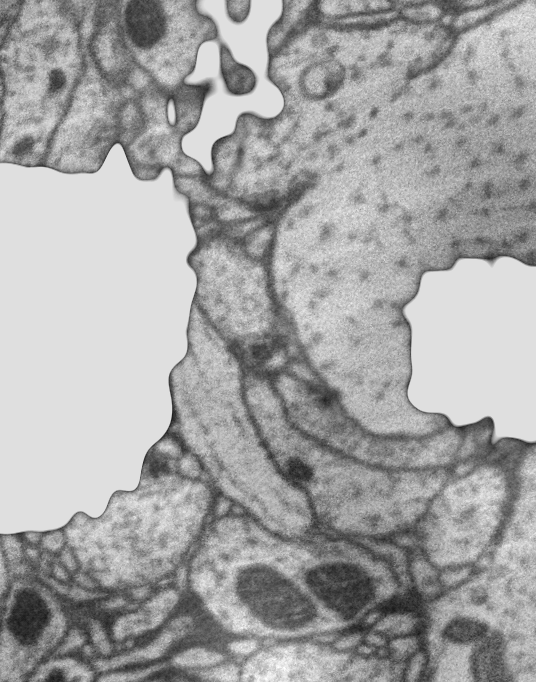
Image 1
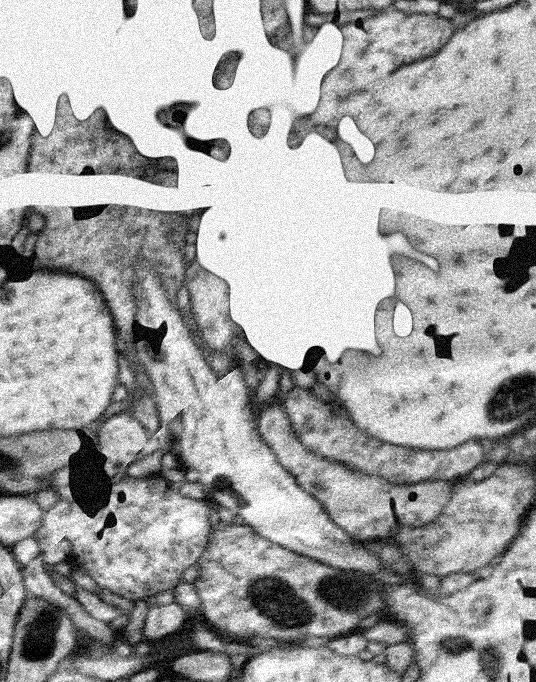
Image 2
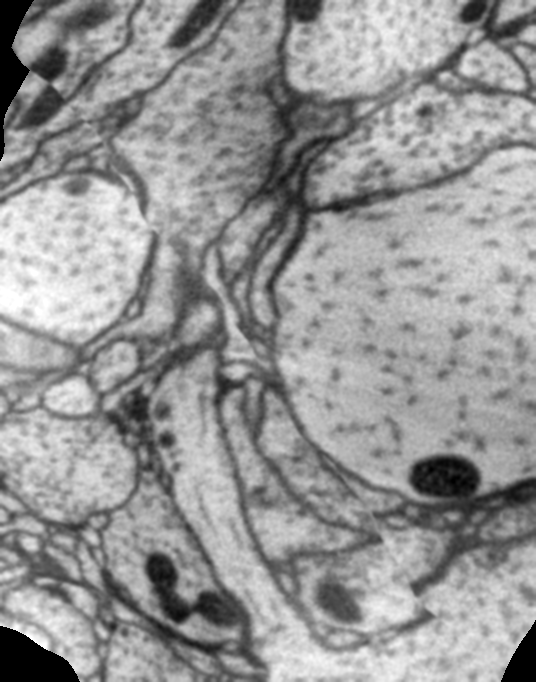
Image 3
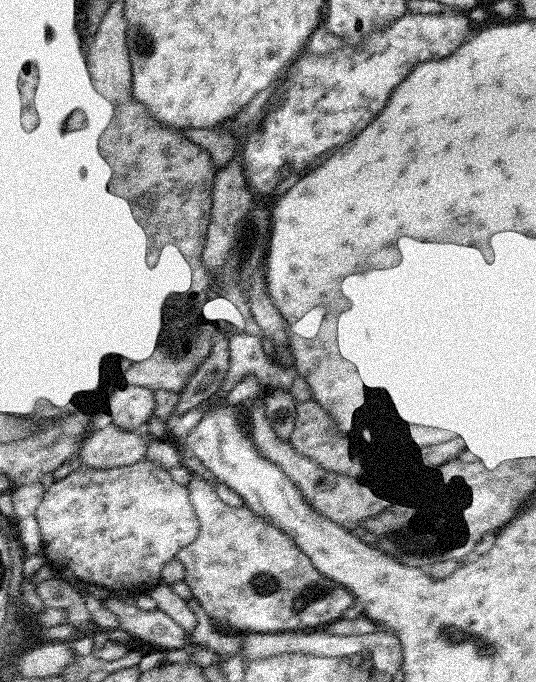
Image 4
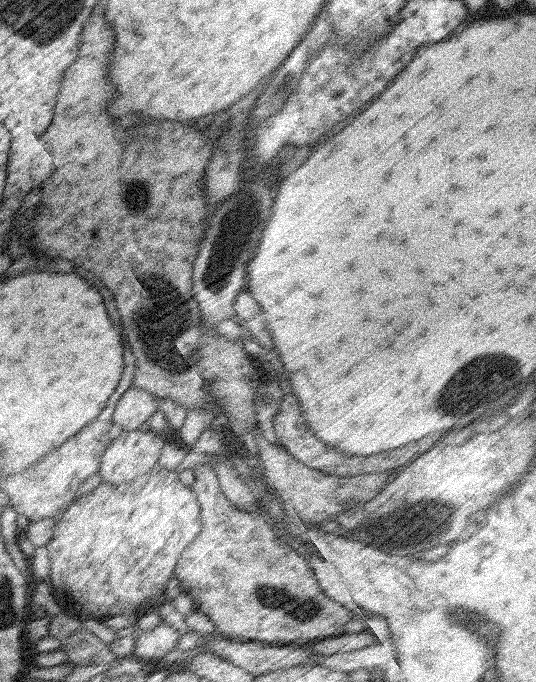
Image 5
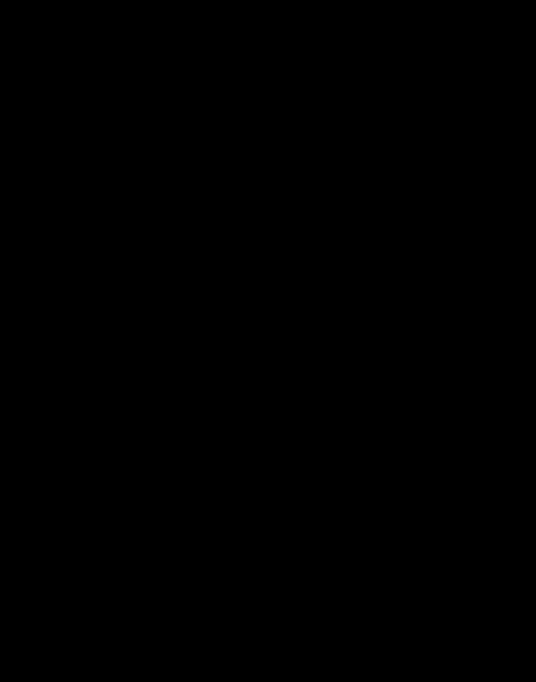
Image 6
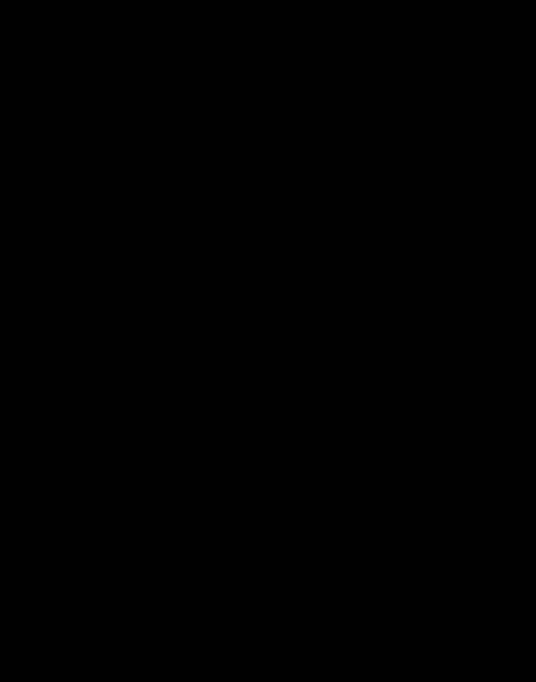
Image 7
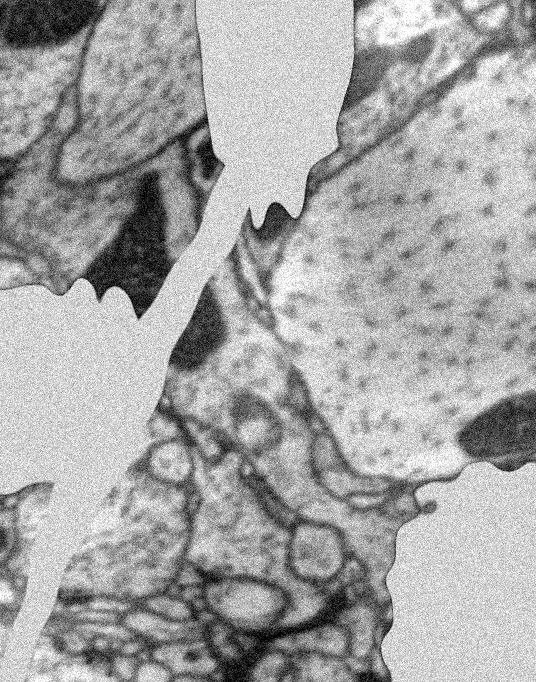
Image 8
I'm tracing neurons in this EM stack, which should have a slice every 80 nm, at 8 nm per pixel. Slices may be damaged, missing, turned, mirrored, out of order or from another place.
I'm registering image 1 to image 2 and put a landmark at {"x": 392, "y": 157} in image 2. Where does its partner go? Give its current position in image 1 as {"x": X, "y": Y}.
{"x": 407, "y": 164}

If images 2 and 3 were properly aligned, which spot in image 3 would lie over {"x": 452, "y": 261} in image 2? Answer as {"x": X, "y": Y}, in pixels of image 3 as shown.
{"x": 466, "y": 326}

